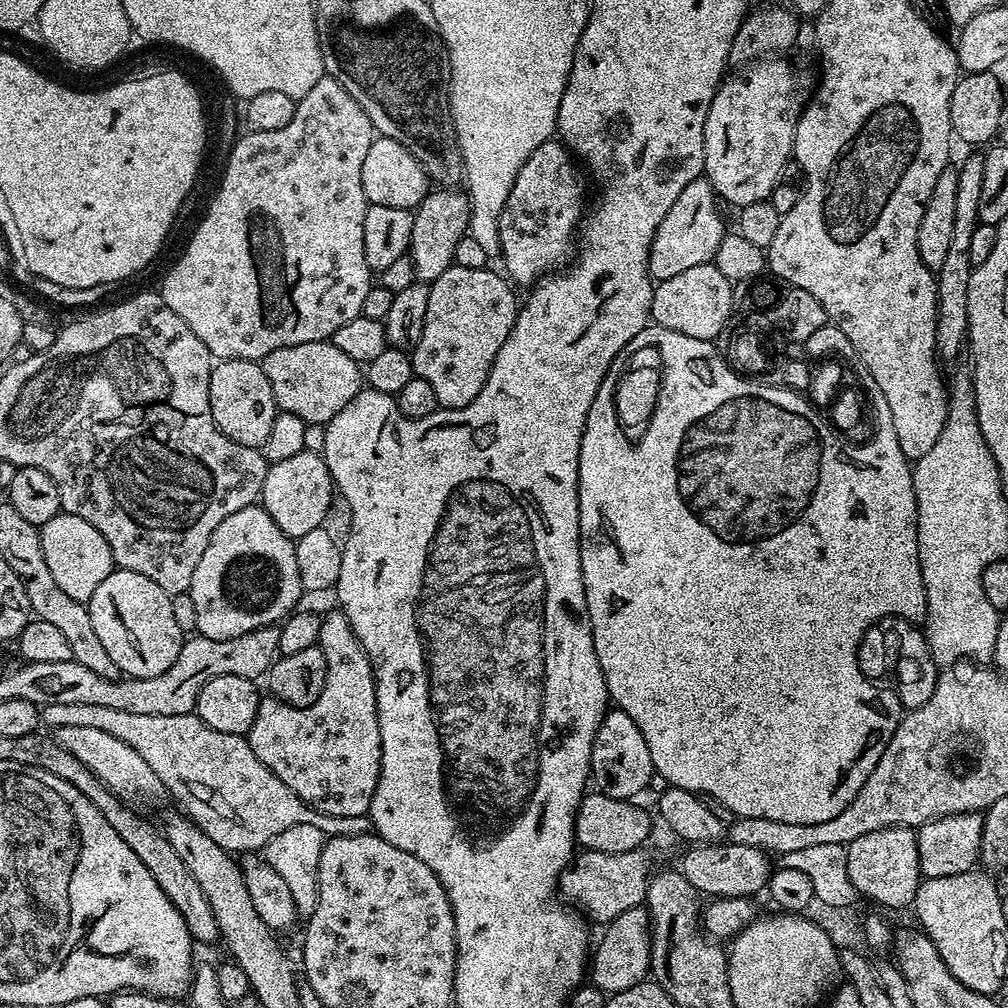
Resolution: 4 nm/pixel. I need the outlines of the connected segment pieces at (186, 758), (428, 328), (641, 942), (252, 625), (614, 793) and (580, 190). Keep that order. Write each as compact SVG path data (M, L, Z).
M48 703L39 707L41 727L49 730L66 726L95 726L98 730L106 730L106 734L114 734L114 738L126 742L126 746L138 750L146 761L146 766L158 774L164 792L172 795L179 807L211 838L228 852L233 854L259 853L274 838L274 834L282 834L282 830L290 830L290 826L313 824L322 830L325 838L329 836L357 836L373 831L372 818L366 816L331 816L310 807L305 800L298 798L278 774L274 774L262 762L258 762L258 754L250 750L244 736L222 734L222 730L214 730L206 726L195 714L186 716L155 716L154 714L130 714L130 710L114 710L111 706L67 705L65 703Z
M453 263L428 289L430 303L426 305L426 322L422 322L422 338L410 357L413 373L430 382L441 408L461 408L478 398L502 342L514 330L518 300L516 304L513 285L499 271L492 271L491 267L469 270Z
M641 906L618 914L603 929L600 941L595 941L590 956L590 980L605 994L630 990L638 982L649 979L652 967L652 917L647 907Z
M263 506L243 508L238 510L238 514L230 514L230 518L214 530L210 546L206 546L202 558L198 558L190 591L198 609L196 632L206 638L238 638L238 634L246 634L262 626L279 625L299 605L296 603L302 597L293 537L278 530L274 518L270 518Z
M619 710L604 713L602 722L596 731L592 743L591 779L599 791L610 798L632 800L654 780L654 769L650 758L650 746L646 746L646 738L642 738L642 730L634 726L634 718Z
M556 138L538 146L538 150L522 162L522 170L518 170L514 186L510 186L510 198L506 198L506 206L502 206L500 219L499 259L504 260L503 271L513 285L531 286L541 276L563 269L569 263L574 252L574 237L586 212L584 180L575 163L570 149Z

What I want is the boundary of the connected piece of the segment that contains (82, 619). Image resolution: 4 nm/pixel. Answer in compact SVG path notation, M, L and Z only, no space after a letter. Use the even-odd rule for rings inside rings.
M22 522L22 554L24 554L24 576L22 585L26 588L27 597L32 607L32 616L37 620L50 622L64 637L70 646L72 659L82 666L94 670L94 674L115 677L117 675L114 662L110 662L110 654L106 654L98 633L94 630L94 622L90 622L87 603L70 598L58 587L58 582L50 575L50 566L46 566L46 554L42 554L42 542L34 540L33 530L37 525Z

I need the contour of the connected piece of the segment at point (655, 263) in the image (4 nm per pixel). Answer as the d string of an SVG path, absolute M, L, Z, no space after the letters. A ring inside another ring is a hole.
M707 178L690 182L690 186L686 186L686 190L678 194L674 206L670 206L666 218L662 218L654 234L654 242L648 247L648 273L652 275L653 281L674 278L674 274L682 274L693 266L715 261L718 242L722 242L726 235L719 207L721 205L718 203L717 194Z

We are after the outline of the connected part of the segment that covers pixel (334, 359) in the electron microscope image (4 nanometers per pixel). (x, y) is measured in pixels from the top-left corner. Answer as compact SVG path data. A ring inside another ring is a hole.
M331 339L319 340L318 342L302 342L298 346L282 346L278 350L270 350L270 354L264 356L262 363L266 378L270 378L270 390L274 390L277 409L282 412L289 412L290 414L298 414L298 418L302 418L305 424L309 426L315 426L315 424L320 424L319 426L327 426L327 424L340 413L342 406L346 406L346 402L350 402L360 393L362 387L361 365L356 364L354 358L349 358L342 350L338 350L338 346L334 346Z

